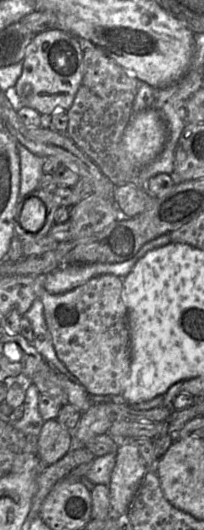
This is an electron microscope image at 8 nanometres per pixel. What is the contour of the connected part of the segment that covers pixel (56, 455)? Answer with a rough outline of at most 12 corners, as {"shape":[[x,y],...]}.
{"shape":[[47,420],[37,455],[47,467],[73,448],[73,431]]}

